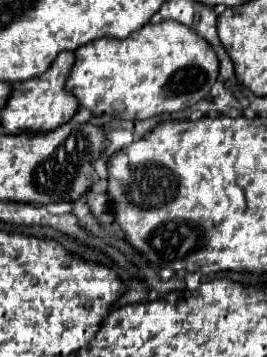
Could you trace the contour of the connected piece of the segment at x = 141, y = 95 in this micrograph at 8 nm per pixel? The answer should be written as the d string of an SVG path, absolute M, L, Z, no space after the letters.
M161 20L159 24L145 24L123 40L99 38L79 46L65 90L79 100L79 108L91 110L93 116L147 120L185 110L205 98L217 70L219 60L199 34L179 22Z

